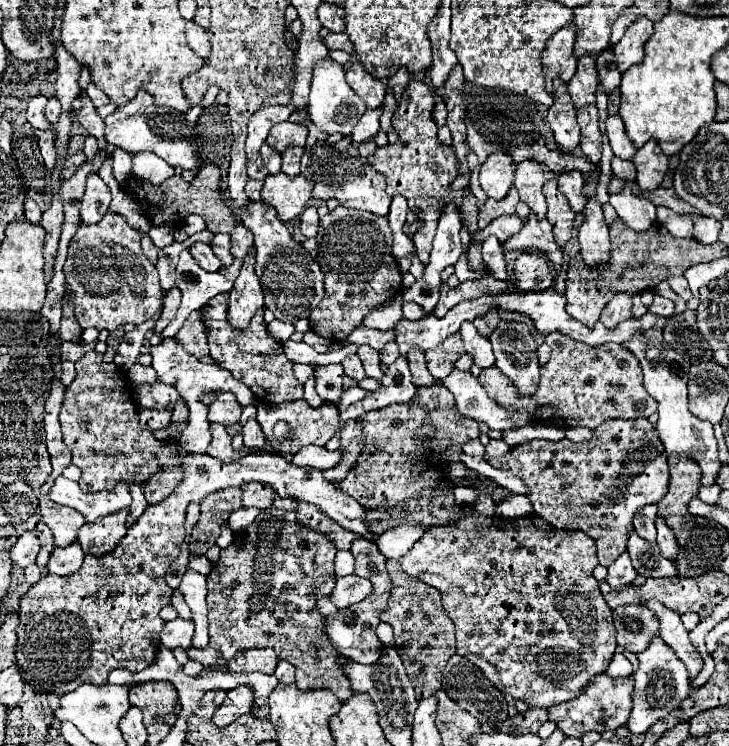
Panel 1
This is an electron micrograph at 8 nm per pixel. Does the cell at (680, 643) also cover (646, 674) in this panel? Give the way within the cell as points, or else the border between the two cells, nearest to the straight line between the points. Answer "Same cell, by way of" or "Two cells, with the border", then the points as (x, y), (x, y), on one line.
Two cells, with the border (660, 637), (669, 647), (671, 647), (671, 649), (675, 652), (675, 655), (677, 655), (677, 657), (685, 664), (685, 667), (689, 672), (690, 680)

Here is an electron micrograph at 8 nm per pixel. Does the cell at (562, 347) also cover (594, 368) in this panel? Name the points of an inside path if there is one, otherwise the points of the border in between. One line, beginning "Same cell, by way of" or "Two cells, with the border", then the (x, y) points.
Same cell, by way of (569, 359)

